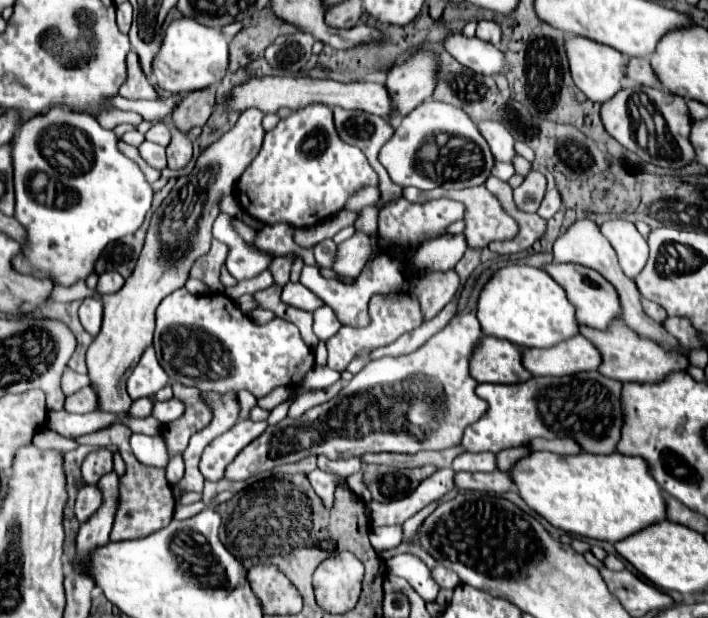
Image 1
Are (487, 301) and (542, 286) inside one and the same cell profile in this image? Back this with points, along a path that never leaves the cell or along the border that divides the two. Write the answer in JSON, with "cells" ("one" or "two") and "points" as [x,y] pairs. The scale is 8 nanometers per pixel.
{"cells":"one","points":[[505,306],[541,280]]}

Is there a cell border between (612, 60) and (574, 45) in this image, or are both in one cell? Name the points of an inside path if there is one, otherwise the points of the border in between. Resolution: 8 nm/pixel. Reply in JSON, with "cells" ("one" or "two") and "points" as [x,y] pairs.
{"cells":"one","points":[[593,56]]}

